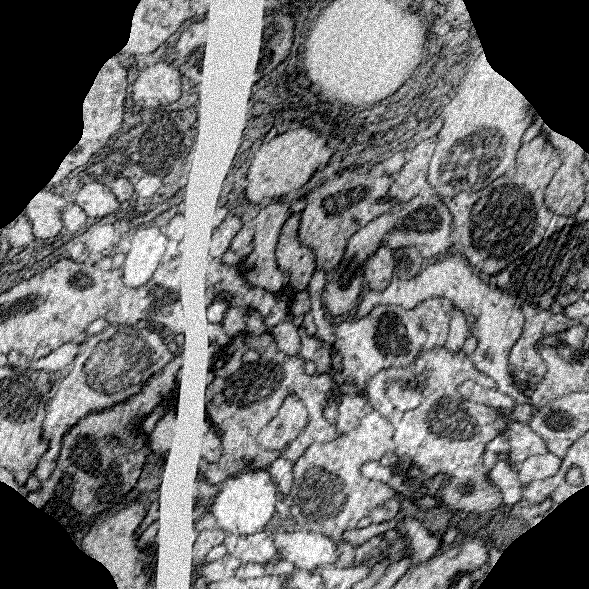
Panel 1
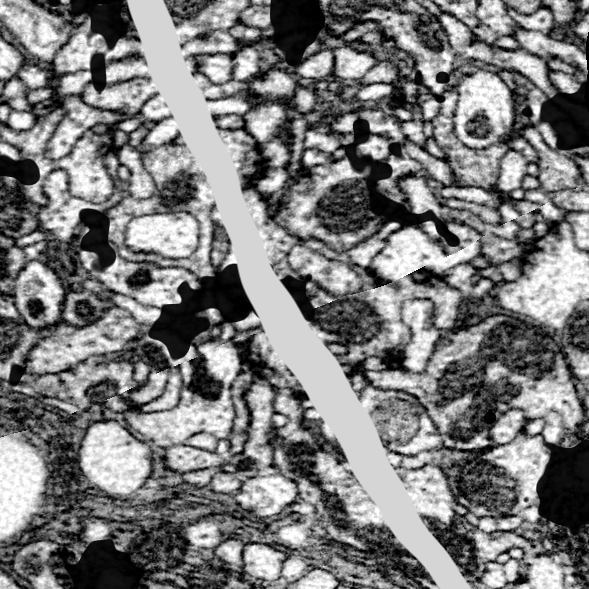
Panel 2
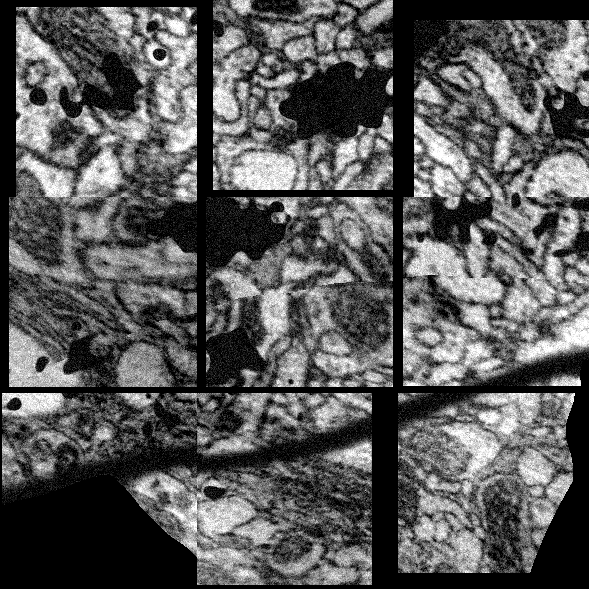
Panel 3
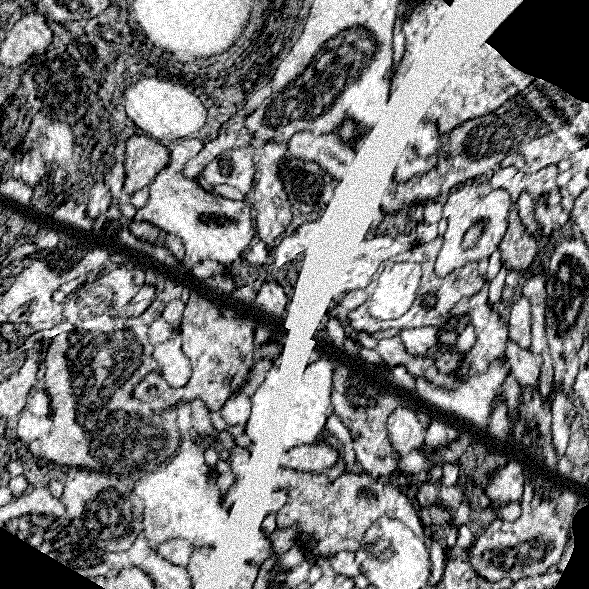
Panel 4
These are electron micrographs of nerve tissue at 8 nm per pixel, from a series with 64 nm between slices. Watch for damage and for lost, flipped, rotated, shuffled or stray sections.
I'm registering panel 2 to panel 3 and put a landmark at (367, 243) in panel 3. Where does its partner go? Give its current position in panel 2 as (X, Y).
(325, 261)

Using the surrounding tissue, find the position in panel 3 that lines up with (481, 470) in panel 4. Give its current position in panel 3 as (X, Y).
(453, 109)

